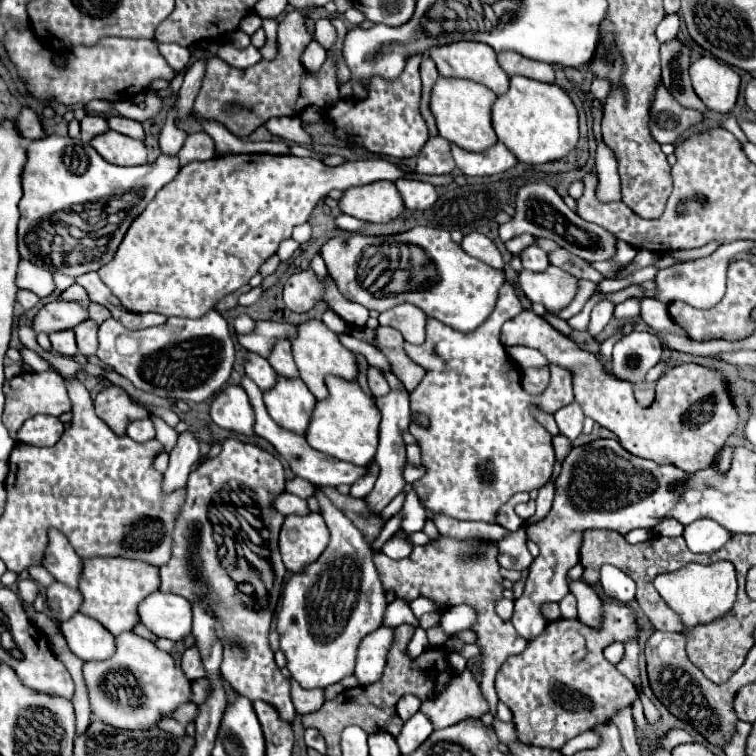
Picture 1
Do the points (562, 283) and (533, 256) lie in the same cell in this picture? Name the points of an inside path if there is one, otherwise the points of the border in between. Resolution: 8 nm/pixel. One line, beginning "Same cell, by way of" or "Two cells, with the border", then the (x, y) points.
Two cells, with the border (524, 268), (528, 269), (529, 271), (539, 272), (545, 271), (547, 267), (550, 267), (550, 265)

